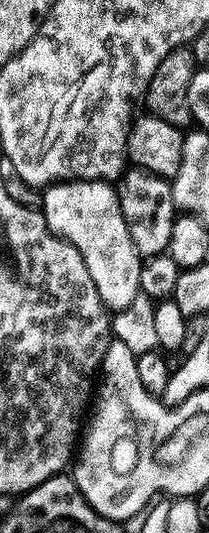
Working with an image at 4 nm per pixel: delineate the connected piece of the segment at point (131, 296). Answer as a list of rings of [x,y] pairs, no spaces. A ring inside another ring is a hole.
[[[65,180],[56,182],[42,193],[41,211],[49,230],[63,240],[68,240],[81,254],[81,258],[85,258],[89,278],[93,278],[93,286],[97,286],[97,294],[101,294],[101,302],[108,310],[125,308],[137,298],[140,293],[139,283],[143,260],[133,246],[133,238],[129,238],[129,226],[125,226],[125,218],[121,214],[118,191],[108,181]]]

